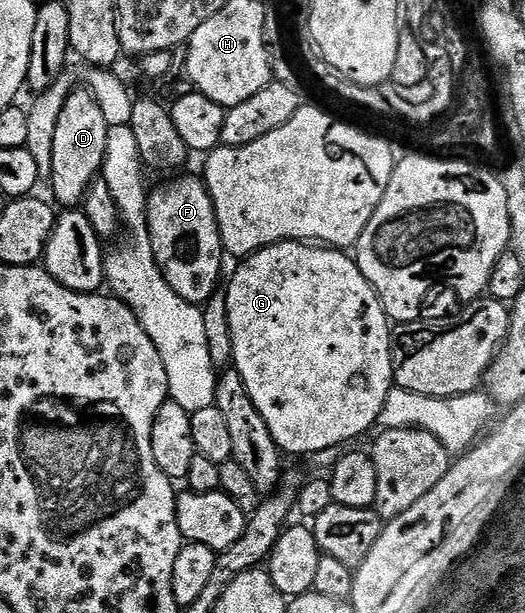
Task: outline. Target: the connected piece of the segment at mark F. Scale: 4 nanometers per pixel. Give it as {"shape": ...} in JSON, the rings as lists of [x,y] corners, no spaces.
{"shape":[[[181,174],[172,177],[165,187],[151,188],[148,197],[148,228],[154,257],[164,274],[164,280],[186,301],[203,305],[217,294],[220,270],[226,252],[220,242],[216,210],[203,178]]]}

